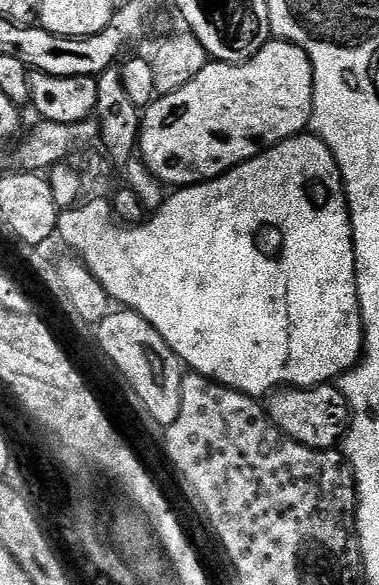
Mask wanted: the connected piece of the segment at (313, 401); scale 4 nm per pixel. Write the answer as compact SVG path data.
M337 385L280 388L268 396L267 414L287 437L320 451L336 448L344 440L351 418L347 397Z

